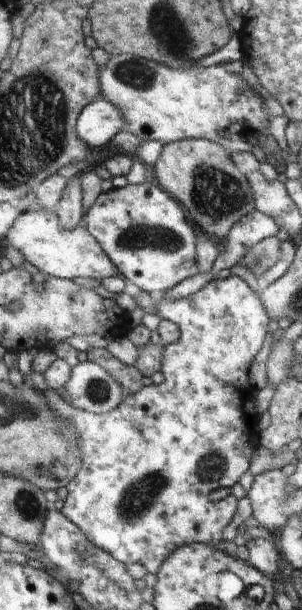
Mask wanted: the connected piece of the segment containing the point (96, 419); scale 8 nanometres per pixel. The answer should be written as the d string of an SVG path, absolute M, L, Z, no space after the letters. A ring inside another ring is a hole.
M232 275L232 276L229 276L229 277L228 277L228 278L225 278L225 279L214 279L214 280L212 280L212 281L210 281L210 282L208 282L208 284L206 284L206 285L205 285L205 286L204 286L204 287L203 287L203 288L202 288L202 289L201 289L201 290L198 290L198 291L197 291L197 292L196 292L196 293L193 293L193 294L190 294L190 295L189 295L189 296L186 296L186 297L185 297L185 298L182 298L182 299L180 299L180 300L174 300L174 302L170 302L170 300L166 300L166 298L164 298L164 293L161 293L161 294L159 294L159 295L153 295L153 297L154 297L154 298L153 298L153 299L154 299L154 314L156 314L156 315L158 315L158 316L160 316L160 317L161 317L161 318L162 318L162 319L166 319L166 320L170 320L170 321L172 321L172 322L174 322L174 324L177 324L177 325L178 325L178 326L179 326L179 332L180 332L180 335L179 335L179 339L178 339L178 340L177 340L177 341L176 341L176 342L172 342L172 344L168 344L168 345L164 345L164 360L162 360L162 366L161 366L161 372L162 372L162 373L163 373L163 375L164 375L164 381L163 381L163 382L162 382L162 383L160 383L160 384L158 384L158 385L150 385L150 386L145 386L145 387L144 387L144 386L143 386L143 387L142 387L142 388L141 388L141 389L140 389L140 390L138 390L138 392L136 392L136 394L132 394L132 396L123 396L123 399L122 399L122 402L120 402L120 404L119 404L119 405L118 405L118 406L117 406L117 407L116 407L116 408L114 408L114 410L111 410L111 411L110 411L110 412L105 412L105 413L104 413L104 414L92 414L92 413L89 413L89 412L86 412L86 411L85 411L85 410L80 410L80 408L72 408L72 406L70 406L70 405L69 405L69 404L68 404L68 403L67 403L67 402L66 402L66 401L64 401L64 399L62 399L62 398L61 398L61 397L60 397L60 396L58 396L58 394L56 394L56 392L54 392L54 390L39 390L39 389L38 389L38 388L36 388L36 387L35 387L35 386L32 386L32 381L31 381L31 379L30 379L30 378L29 378L29 374L30 374L30 373L31 373L31 372L32 372L32 370L33 370L33 368L32 368L32 362L33 362L33 360L34 360L34 356L36 356L36 353L37 353L37 352L38 352L38 351L39 351L39 349L37 349L37 348L34 348L34 347L32 347L32 348L29 348L29 349L26 349L26 350L23 350L23 351L22 351L22 352L21 352L21 354L20 354L20 357L19 357L19 360L18 360L18 365L17 365L17 366L18 366L18 370L19 370L19 371L20 371L20 373L21 373L21 374L22 374L22 376L24 376L24 383L26 383L26 384L27 384L27 385L28 385L28 386L29 386L29 387L32 387L32 388L34 388L34 390L38 390L38 392L42 392L42 394L44 394L44 396L46 396L46 398L48 398L48 406L50 406L50 408L52 408L52 410L54 410L54 412L56 412L56 416L58 416L58 422L60 422L60 420L72 420L72 424L74 424L74 432L76 432L76 434L78 434L78 448L80 448L80 454L82 454L82 464L81 464L81 466L80 466L80 470L79 470L79 471L78 471L78 472L77 472L77 473L76 473L76 474L75 474L75 475L74 475L74 478L73 478L73 479L72 479L72 480L70 480L70 482L69 482L69 483L67 483L67 485L66 485L66 486L65 486L65 487L66 487L66 488L67 488L67 490L68 490L68 496L66 496L66 501L64 501L64 505L63 505L63 507L62 507L62 509L61 509L61 512L62 512L62 514L64 514L64 516L66 516L66 518L67 518L67 519L68 519L68 520L70 520L70 522L73 522L73 523L74 523L74 524L76 524L76 526L78 526L78 528L80 528L80 530L82 530L82 532L84 532L84 536L86 536L86 538L87 538L87 539L88 539L88 540L90 540L90 542L91 542L91 543L92 543L92 544L94 544L94 546L98 546L98 548L102 548L102 550L103 550L103 551L104 551L104 552L108 552L108 554L110 554L110 556L112 556L112 558L115 558L115 559L116 559L116 560L118 560L118 562L121 562L121 563L122 563L122 564L123 564L123 565L126 565L126 566L128 566L128 565L129 565L129 564L134 564L134 563L135 563L135 562L137 562L137 563L138 563L138 564L142 564L142 566L144 566L144 568L146 568L146 570L147 570L147 572L148 572L148 574L149 574L149 573L151 573L151 574L156 574L156 572L158 572L158 568L160 568L160 567L161 567L161 566L162 566L162 563L163 563L163 562L164 562L164 559L165 559L165 557L166 557L166 556L170 556L170 552L174 552L174 550L176 550L176 548L180 548L180 547L181 547L181 546L186 546L186 545L188 545L188 544L194 544L194 543L200 543L200 544L210 544L210 546L220 546L220 544L221 544L221 543L222 543L222 542L223 542L223 539L222 539L222 538L224 538L224 536L223 536L223 530L224 530L224 528L225 528L225 527L226 527L226 526L228 526L228 524L230 524L230 522L232 522L232 520L233 520L233 519L234 519L234 514L236 514L236 505L237 505L237 501L238 501L238 500L237 500L237 499L236 499L236 497L235 497L235 496L234 496L234 495L232 495L232 490L231 490L231 486L234 486L234 484L236 484L236 483L237 483L237 482L239 482L239 480L240 480L240 476L242 476L242 474L244 474L244 473L245 473L245 472L246 472L246 471L248 471L248 470L249 470L249 464L250 464L250 460L251 460L251 458L252 458L252 454L254 454L254 451L255 451L255 449L256 449L256 448L257 448L257 446L258 446L258 445L259 445L259 443L258 443L258 440L259 440L259 434L260 434L260 431L261 431L261 430L260 430L260 429L259 429L259 428L258 428L258 420L259 420L259 416L260 416L260 415L261 415L261 414L260 414L260 413L259 413L259 412L258 412L258 411L257 411L257 410L256 410L256 409L255 409L255 406L254 406L254 400L256 400L256 393L257 393L257 391L256 391L256 388L254 388L254 387L253 387L253 386L252 386L252 385L251 385L251 384L250 384L250 383L249 383L249 376L248 376L248 374L249 374L249 373L250 373L250 372L249 372L249 371L250 371L250 367L251 367L251 366L252 366L252 360L254 360L254 358L255 358L255 356L256 356L256 354L258 354L258 352L259 352L259 351L260 351L260 348L262 348L262 346L264 346L264 338L266 338L266 334L268 334L268 322L269 322L269 316L268 316L268 314L266 314L266 308L264 308L264 306L262 306L262 301L261 301L261 300L260 300L260 298L258 298L258 293L257 293L257 292L256 292L256 291L253 291L253 290L252 290L252 289L250 289L250 287L249 287L249 286L248 286L248 284L246 284L246 281L244 281L244 280L243 280L243 279L242 279L242 278L240 278L240 277L237 277L237 276L235 276L235 275Z

